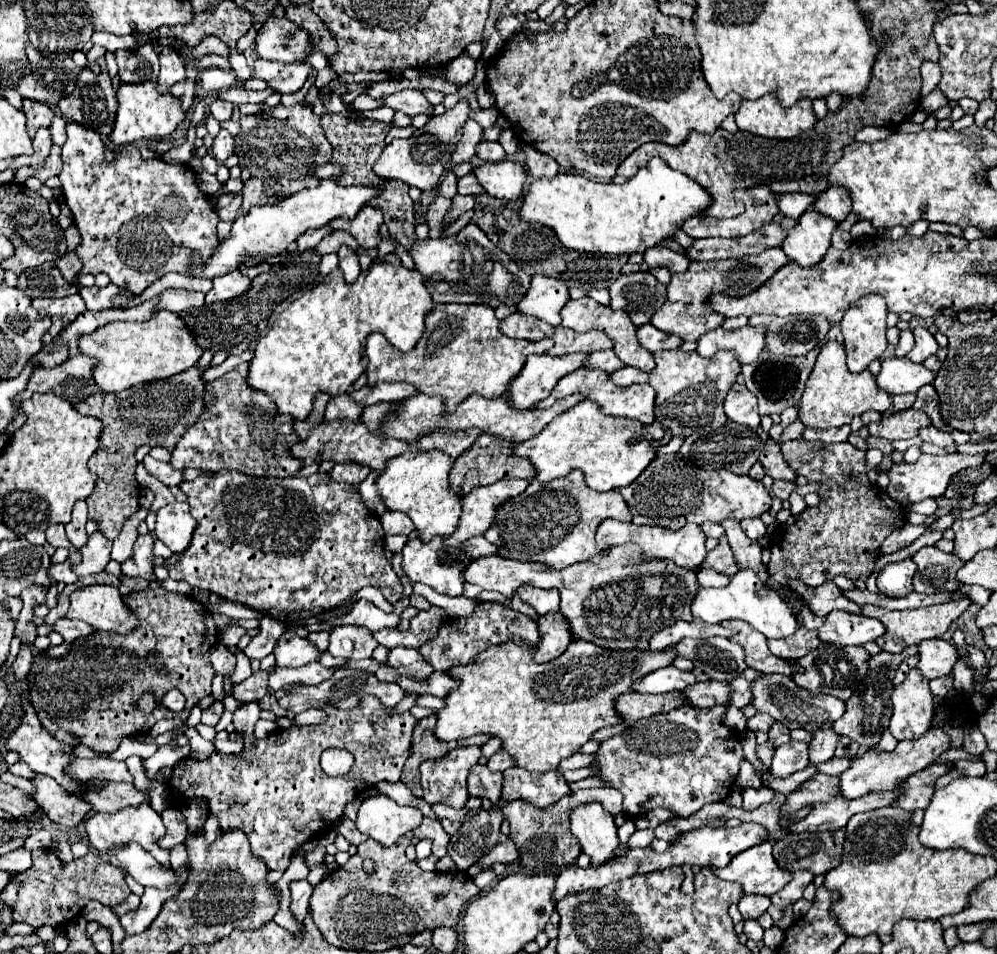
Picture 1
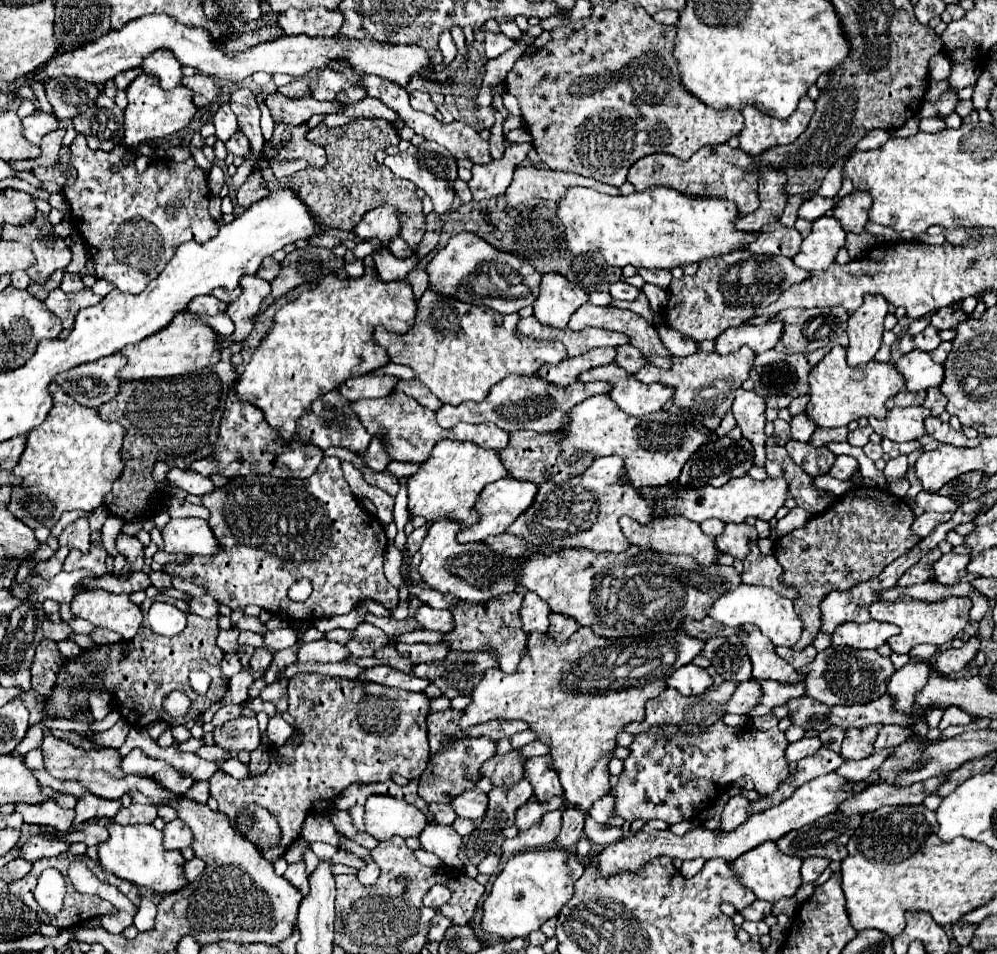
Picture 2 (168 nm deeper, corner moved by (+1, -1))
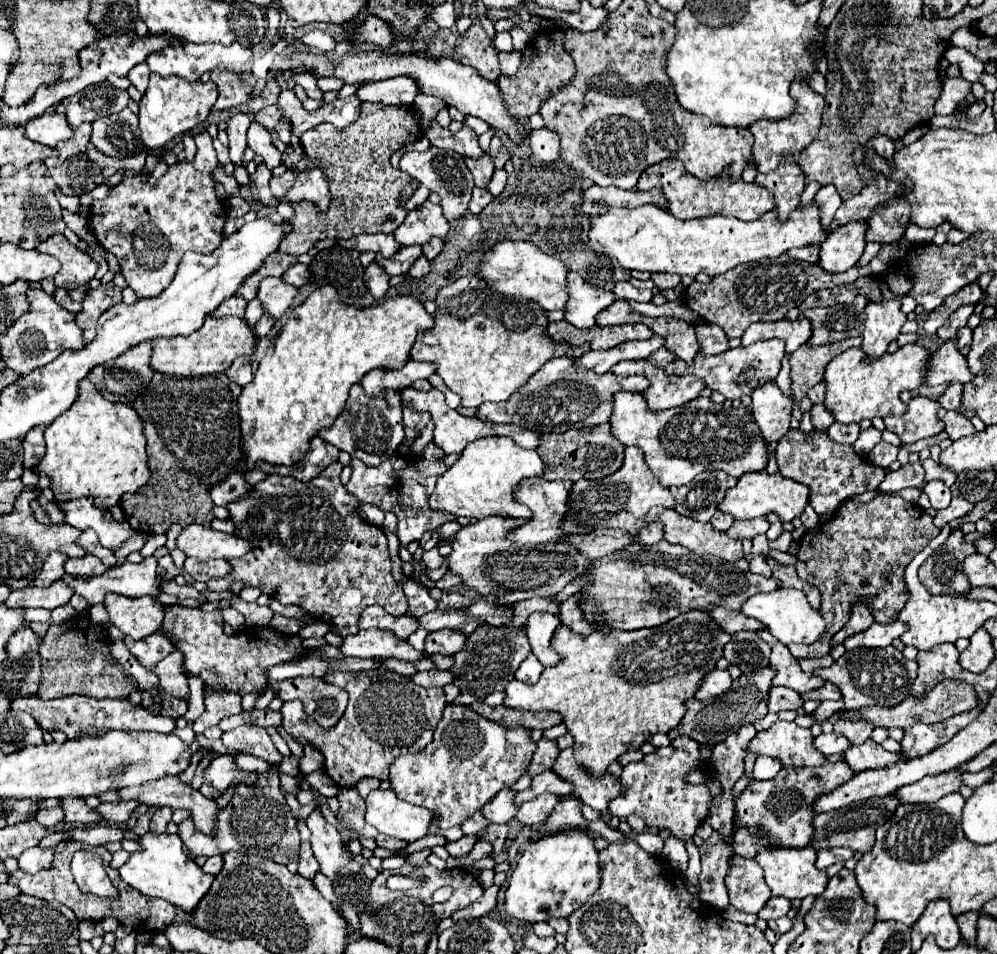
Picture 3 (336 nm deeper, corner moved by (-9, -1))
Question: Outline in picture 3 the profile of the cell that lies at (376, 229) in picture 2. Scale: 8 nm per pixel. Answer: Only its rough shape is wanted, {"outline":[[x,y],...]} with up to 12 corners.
{"outline":[[424,201],[394,231],[402,245],[444,241],[442,207]]}

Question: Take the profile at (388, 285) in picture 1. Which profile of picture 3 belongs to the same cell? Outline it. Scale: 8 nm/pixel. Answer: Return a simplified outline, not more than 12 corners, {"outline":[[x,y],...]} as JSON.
{"outline":[[416,297],[294,307],[238,397],[246,469],[292,465],[372,369],[400,369]]}

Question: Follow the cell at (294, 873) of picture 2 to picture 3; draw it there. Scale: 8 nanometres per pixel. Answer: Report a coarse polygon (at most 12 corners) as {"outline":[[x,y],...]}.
{"outline":[[308,841],[300,843],[298,873],[314,879],[318,871],[316,857]]}

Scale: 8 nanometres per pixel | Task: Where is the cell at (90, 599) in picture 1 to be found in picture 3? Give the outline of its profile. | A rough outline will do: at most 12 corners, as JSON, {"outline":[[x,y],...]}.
{"outline":[[110,593],[110,621],[132,639],[156,633],[164,605],[156,597]]}

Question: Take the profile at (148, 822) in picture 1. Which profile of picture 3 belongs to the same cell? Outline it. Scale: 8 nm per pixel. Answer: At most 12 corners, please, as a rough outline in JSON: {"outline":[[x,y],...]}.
{"outline":[[146,833],[118,869],[148,897],[192,913],[214,875],[178,835]]}

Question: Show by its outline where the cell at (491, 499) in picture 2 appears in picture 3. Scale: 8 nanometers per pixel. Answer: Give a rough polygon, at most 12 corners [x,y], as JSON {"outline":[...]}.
{"outline":[[524,479],[516,499],[534,517],[510,533],[520,547],[558,543],[572,483]]}

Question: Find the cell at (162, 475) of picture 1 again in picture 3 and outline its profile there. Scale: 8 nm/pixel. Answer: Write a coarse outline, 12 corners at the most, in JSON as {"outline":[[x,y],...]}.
{"outline":[[234,471],[210,489],[214,505],[228,505],[252,487]]}

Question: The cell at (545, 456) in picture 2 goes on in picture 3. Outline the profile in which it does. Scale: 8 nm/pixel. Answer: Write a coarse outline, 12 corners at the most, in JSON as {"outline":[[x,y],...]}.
{"outline":[[608,423],[548,433],[544,479],[602,479],[624,461]]}

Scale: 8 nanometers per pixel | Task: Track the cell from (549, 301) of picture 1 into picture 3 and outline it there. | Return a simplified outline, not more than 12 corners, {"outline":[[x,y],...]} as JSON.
{"outline":[[568,273],[566,321],[594,327],[616,301],[612,291]]}

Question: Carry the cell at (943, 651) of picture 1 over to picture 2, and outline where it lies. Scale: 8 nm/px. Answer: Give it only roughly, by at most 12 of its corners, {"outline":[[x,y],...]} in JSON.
{"outline":[[976,637],[962,649],[944,649],[936,655],[934,671],[952,675],[974,659],[980,647]]}

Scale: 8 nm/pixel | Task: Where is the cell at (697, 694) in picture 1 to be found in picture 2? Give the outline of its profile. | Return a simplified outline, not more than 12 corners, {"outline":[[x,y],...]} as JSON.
{"outline":[[754,679],[740,683],[726,703],[728,713],[748,715],[762,691]]}

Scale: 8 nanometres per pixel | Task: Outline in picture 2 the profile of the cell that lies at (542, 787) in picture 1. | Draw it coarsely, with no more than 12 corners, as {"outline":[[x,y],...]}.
{"outline":[[530,757],[524,779],[532,783],[538,803],[562,797],[558,773],[550,757]]}

